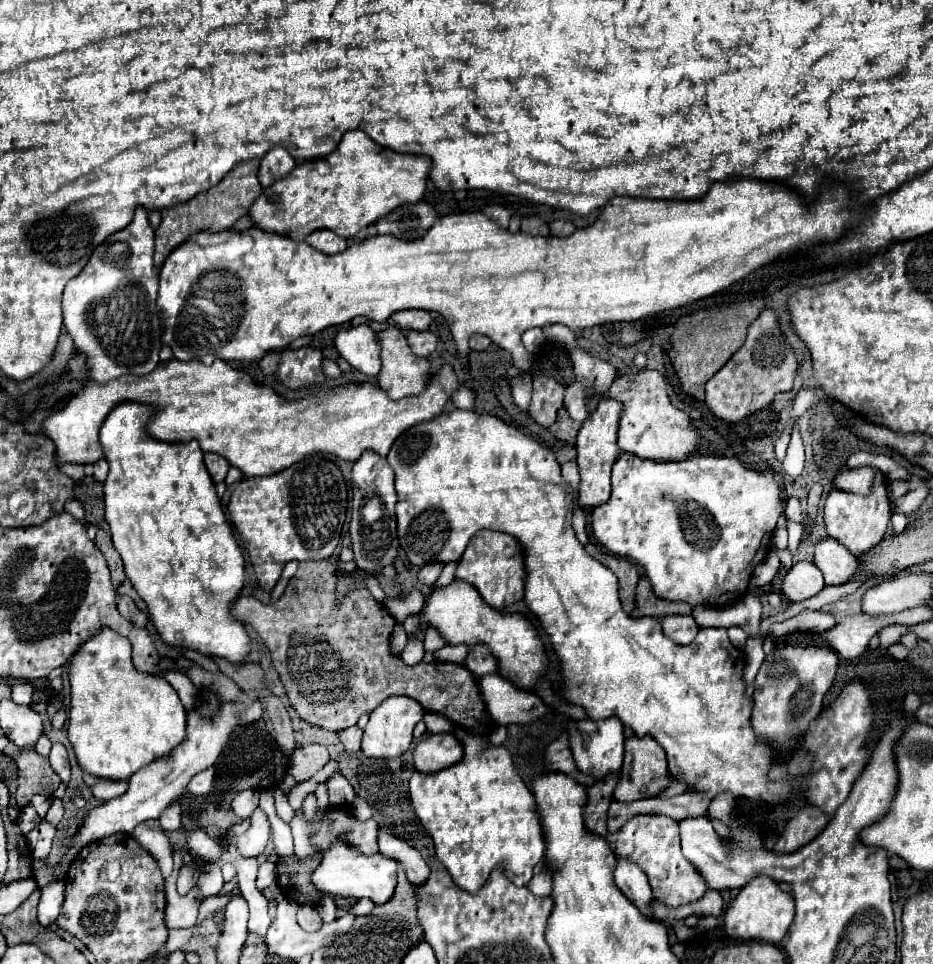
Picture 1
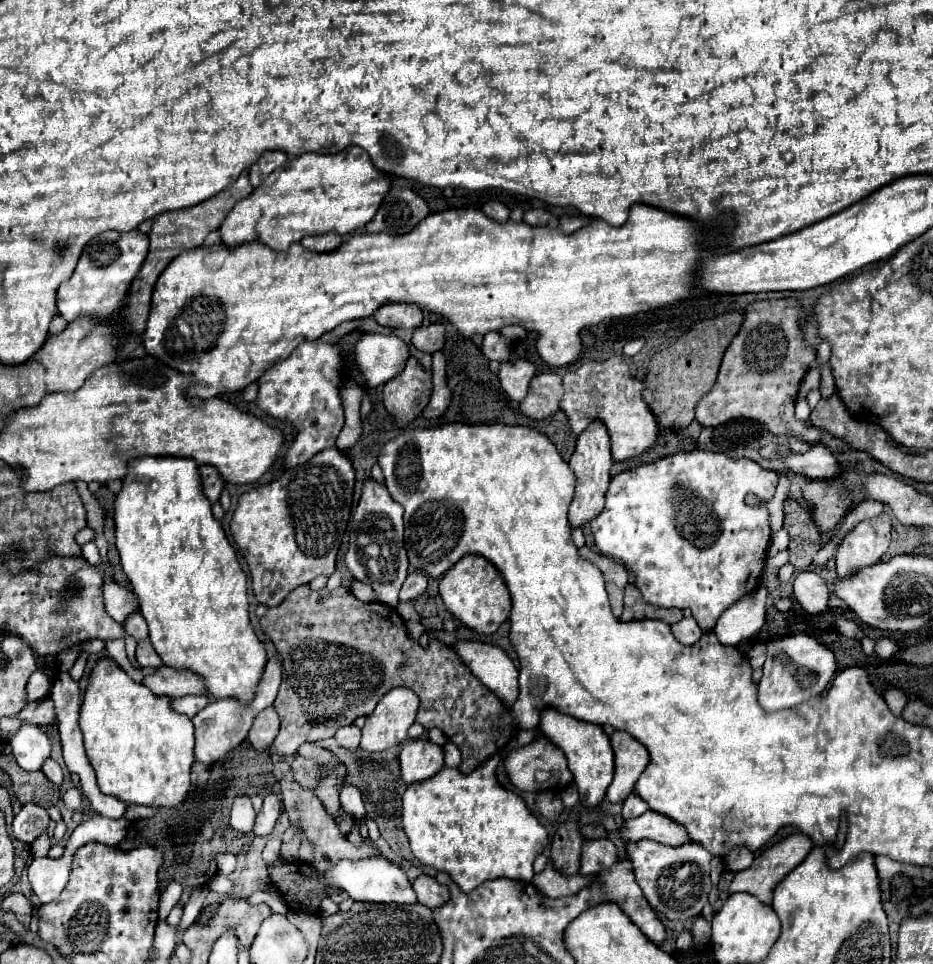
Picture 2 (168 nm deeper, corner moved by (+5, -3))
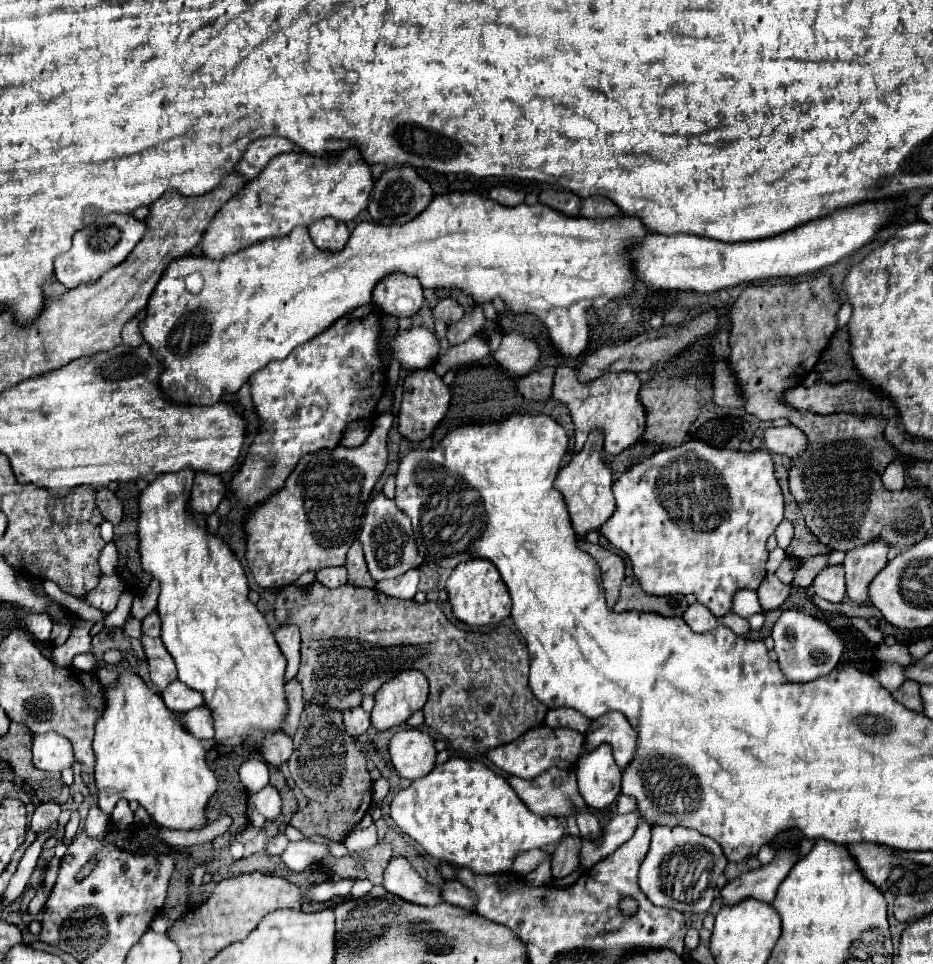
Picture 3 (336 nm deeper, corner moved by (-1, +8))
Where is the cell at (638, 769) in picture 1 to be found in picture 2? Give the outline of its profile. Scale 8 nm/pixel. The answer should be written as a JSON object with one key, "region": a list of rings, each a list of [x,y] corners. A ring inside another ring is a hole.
{"region":[[[614,732],[610,736],[614,748],[614,780],[608,786],[606,798],[610,802],[624,802],[628,794],[634,792],[634,786],[640,774],[650,762],[650,754],[644,744],[632,738],[628,732]]]}

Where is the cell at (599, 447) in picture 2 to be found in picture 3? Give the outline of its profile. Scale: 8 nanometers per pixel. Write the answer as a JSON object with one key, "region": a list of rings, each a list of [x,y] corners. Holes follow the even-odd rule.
{"region":[[[592,431],[578,455],[572,457],[572,461],[558,473],[554,487],[562,493],[572,527],[576,531],[578,539],[584,539],[590,531],[598,531],[614,513],[616,501],[612,495],[612,471],[602,459],[602,433]]]}

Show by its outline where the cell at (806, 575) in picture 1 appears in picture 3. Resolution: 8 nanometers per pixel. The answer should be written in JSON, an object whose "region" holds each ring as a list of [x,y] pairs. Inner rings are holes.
{"region":[[[824,567],[814,579],[816,595],[830,601],[842,603],[846,597],[846,583],[844,583],[844,569],[838,567]]]}

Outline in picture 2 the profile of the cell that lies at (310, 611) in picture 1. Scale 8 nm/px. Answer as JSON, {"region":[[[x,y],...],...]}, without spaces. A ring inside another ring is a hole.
{"region":[[[300,584],[284,598],[282,604],[270,608],[260,618],[260,626],[276,646],[284,670],[284,678],[274,702],[282,724],[272,744],[280,756],[294,756],[298,746],[306,742],[332,738],[338,728],[352,724],[358,716],[368,716],[376,708],[378,700],[392,688],[410,688],[420,698],[416,722],[420,722],[426,730],[440,728],[450,742],[460,748],[462,764],[458,770],[464,774],[472,772],[486,758],[500,752],[516,732],[510,710],[492,690],[484,688],[482,684],[478,692],[478,678],[472,676],[464,664],[460,664],[450,646],[432,640],[430,648],[422,648],[408,638],[406,624],[396,608],[380,602],[362,602],[350,592],[350,588],[340,586],[336,590],[312,590],[310,584]]]}

